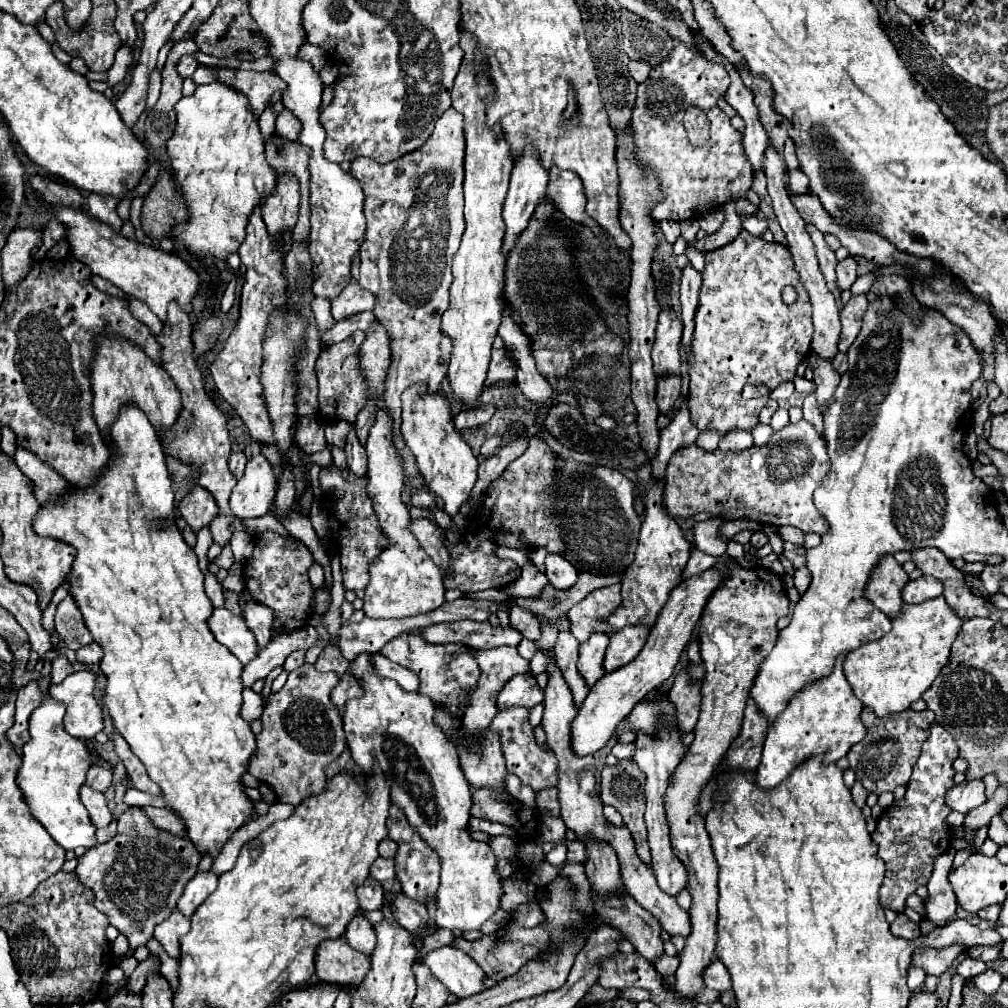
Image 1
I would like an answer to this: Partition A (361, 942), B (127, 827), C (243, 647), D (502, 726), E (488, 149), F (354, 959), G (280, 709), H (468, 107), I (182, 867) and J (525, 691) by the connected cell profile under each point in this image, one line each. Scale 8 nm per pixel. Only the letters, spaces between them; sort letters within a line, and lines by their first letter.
A
B I
C
D
E H
F
G
J

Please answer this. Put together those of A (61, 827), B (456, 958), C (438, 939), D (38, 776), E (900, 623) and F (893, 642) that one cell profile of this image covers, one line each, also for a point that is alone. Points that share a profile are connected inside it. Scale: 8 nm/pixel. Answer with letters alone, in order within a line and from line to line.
A D
B
C
E F

